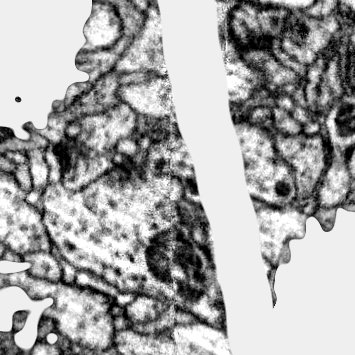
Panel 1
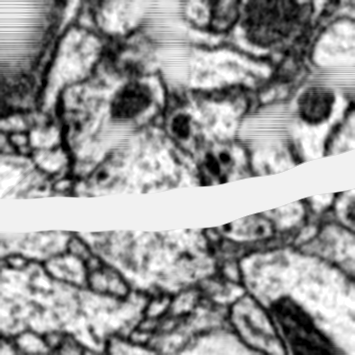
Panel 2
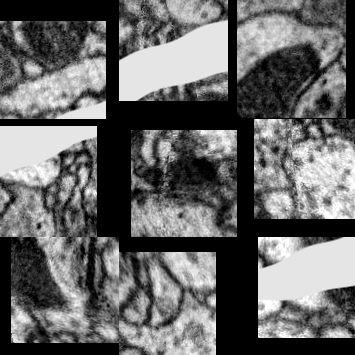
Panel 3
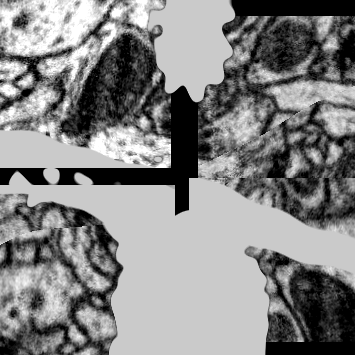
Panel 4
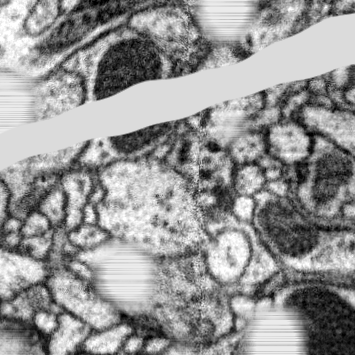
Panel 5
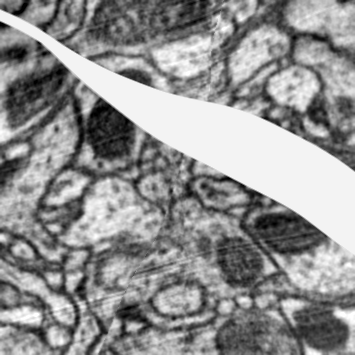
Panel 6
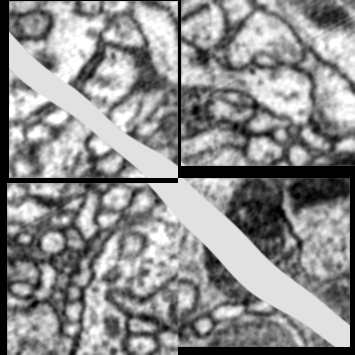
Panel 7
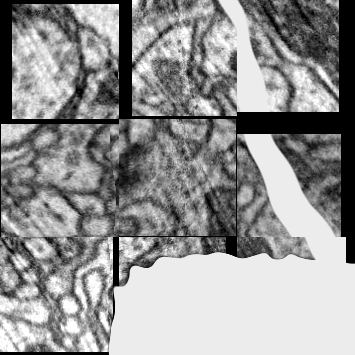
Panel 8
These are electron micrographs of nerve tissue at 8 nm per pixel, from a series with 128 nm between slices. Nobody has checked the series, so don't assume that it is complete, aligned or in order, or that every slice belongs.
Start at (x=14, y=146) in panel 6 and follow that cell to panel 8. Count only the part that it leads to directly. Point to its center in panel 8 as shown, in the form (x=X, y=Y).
(x=43, y=140)

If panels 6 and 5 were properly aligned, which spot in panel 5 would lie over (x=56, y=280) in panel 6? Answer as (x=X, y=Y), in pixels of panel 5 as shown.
(x=74, y=266)

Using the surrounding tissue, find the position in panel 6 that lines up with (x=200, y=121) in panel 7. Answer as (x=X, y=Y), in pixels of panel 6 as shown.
(x=165, y=190)

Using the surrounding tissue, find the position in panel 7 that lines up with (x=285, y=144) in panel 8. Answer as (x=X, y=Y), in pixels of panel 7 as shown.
(x=306, y=122)

